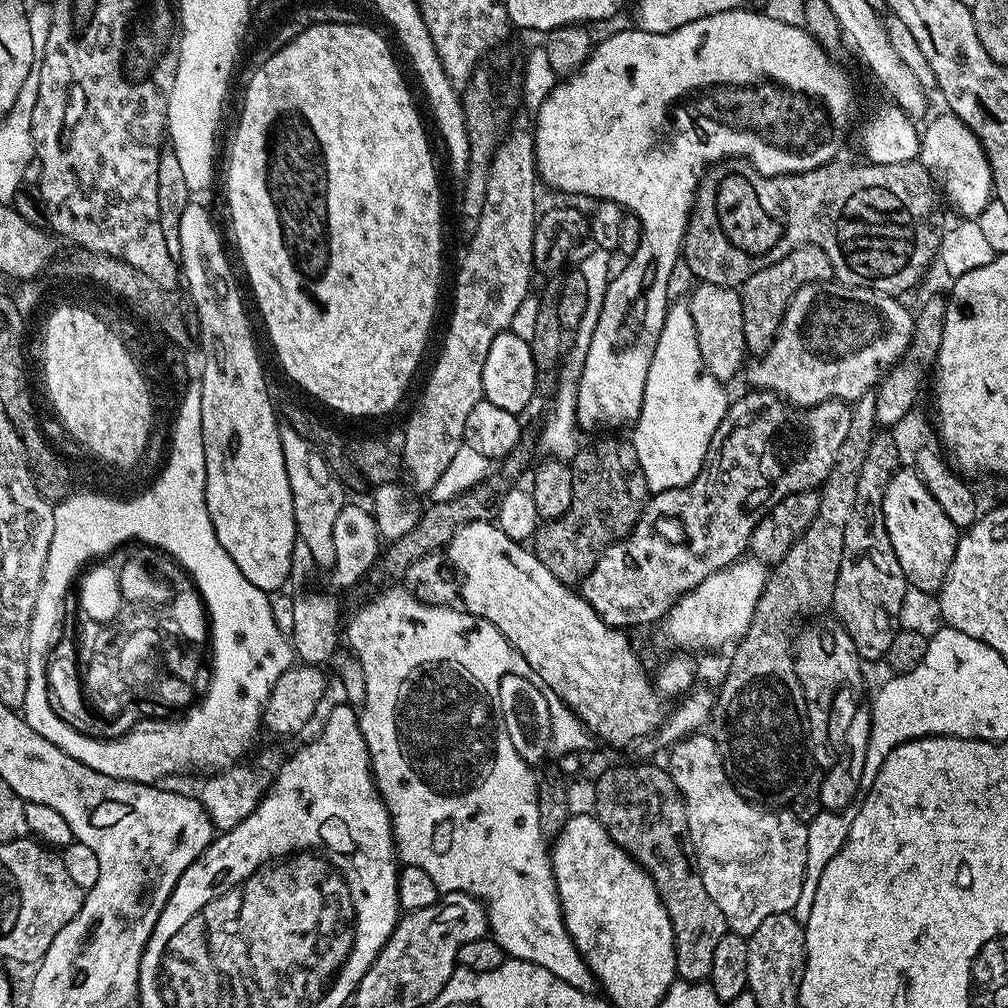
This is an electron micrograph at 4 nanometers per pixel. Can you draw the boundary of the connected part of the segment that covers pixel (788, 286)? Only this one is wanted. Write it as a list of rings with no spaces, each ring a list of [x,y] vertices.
[[[807,244],[791,252],[785,260],[778,260],[769,268],[758,270],[749,280],[745,280],[739,289],[744,319],[744,346],[749,353],[763,354],[772,345],[776,332],[784,320],[784,312],[792,301],[792,296],[804,285],[817,286],[829,283],[833,279],[830,258],[818,246]]]

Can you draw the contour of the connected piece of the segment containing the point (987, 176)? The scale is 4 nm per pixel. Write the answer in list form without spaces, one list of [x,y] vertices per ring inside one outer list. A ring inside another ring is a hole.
[[[943,115],[930,121],[928,129],[923,129],[918,162],[930,173],[937,189],[948,195],[949,202],[961,212],[961,217],[975,218],[994,196],[990,162],[970,126],[956,116]]]

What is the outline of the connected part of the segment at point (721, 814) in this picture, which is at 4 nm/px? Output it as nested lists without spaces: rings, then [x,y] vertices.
[[[697,734],[673,744],[667,753],[666,767],[672,781],[684,798],[688,838],[694,853],[697,869],[706,886],[706,894],[714,898],[714,906],[722,910],[729,929],[739,936],[749,937],[770,914],[791,912],[802,894],[806,874],[806,834],[808,825],[792,816],[788,810],[773,810],[745,798],[734,787],[720,757],[720,745],[711,735]]]

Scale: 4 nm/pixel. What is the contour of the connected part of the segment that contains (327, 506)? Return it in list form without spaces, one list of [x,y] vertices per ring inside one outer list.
[[[284,422],[280,424],[282,458],[286,458],[286,474],[290,478],[290,494],[294,494],[294,522],[297,537],[307,543],[311,549],[313,562],[324,570],[331,569],[336,551],[334,550],[334,522],[343,510],[346,497],[346,484],[339,480],[331,464],[298,430]]]

